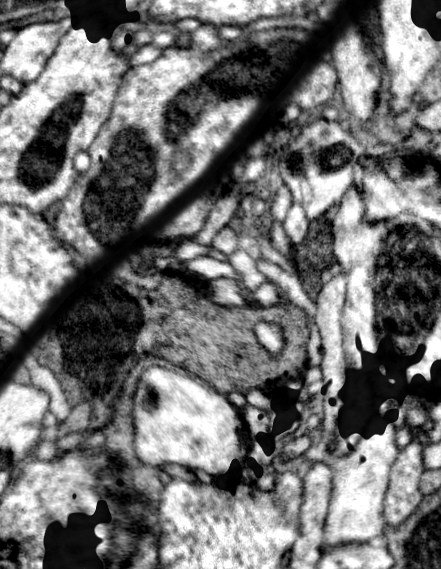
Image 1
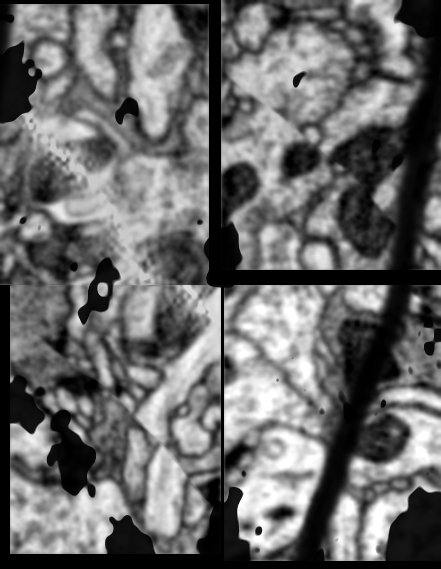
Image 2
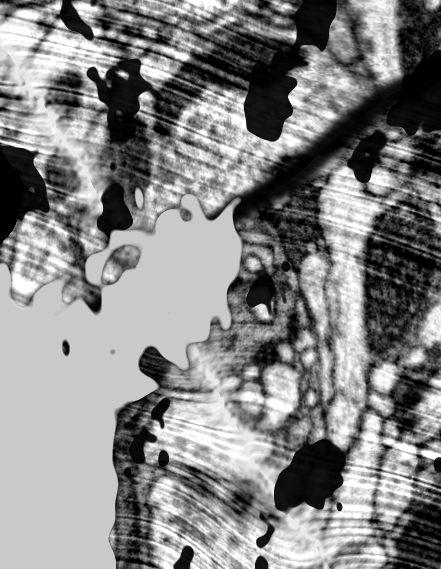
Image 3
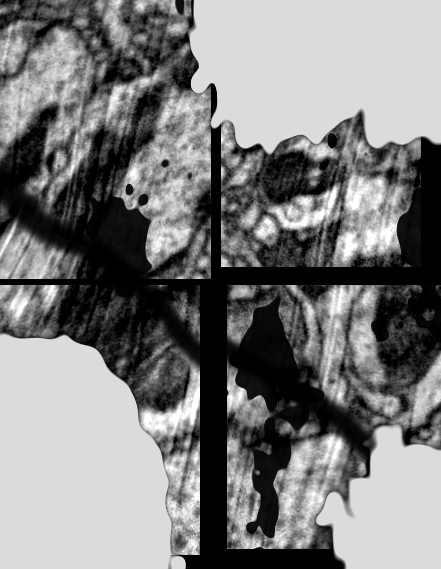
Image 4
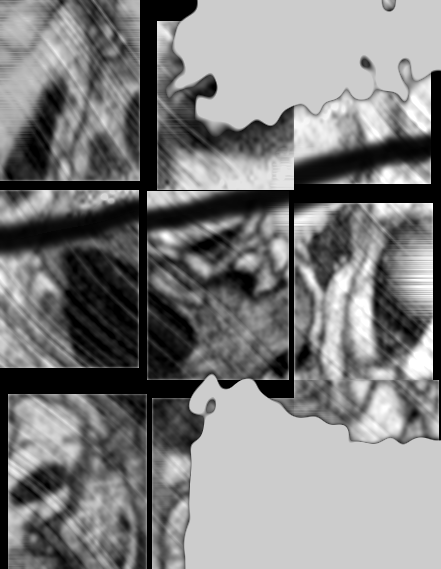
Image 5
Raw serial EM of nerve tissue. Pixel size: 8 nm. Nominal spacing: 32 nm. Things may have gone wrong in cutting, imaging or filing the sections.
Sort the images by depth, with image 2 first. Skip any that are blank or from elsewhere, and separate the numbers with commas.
2, 4, 5, 1, 3

